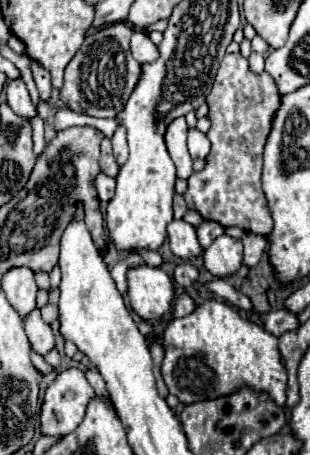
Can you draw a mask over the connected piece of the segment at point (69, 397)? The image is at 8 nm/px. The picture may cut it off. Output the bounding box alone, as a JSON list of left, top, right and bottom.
[41,368,93,436]

